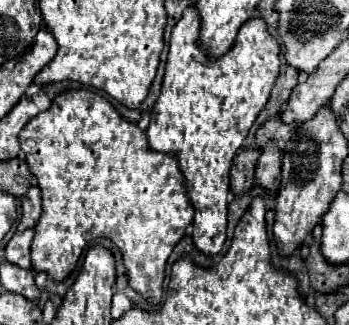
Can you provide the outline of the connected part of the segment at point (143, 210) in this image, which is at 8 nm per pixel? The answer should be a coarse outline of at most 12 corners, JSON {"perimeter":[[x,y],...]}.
{"perimeter":[[70,89],[20,147],[32,265],[62,281],[110,237],[160,303],[194,207],[178,159]]}

